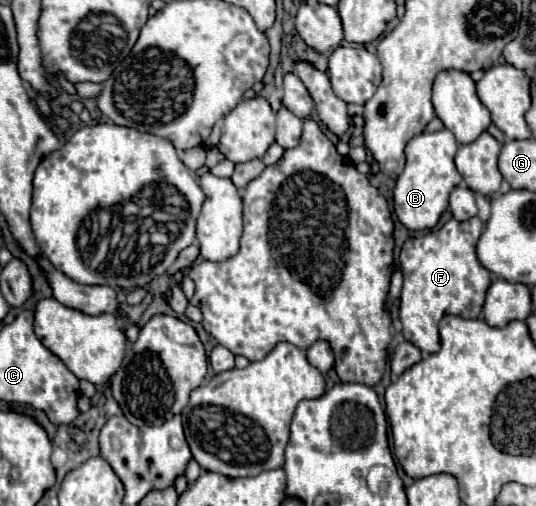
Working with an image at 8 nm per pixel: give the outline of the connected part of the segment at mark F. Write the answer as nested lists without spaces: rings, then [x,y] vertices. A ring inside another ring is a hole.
[[[479,217],[469,221],[449,219],[435,233],[421,237],[409,237],[399,255],[399,267],[403,273],[403,291],[399,305],[399,319],[403,323],[403,337],[417,345],[423,355],[437,353],[439,329],[437,323],[443,315],[461,315],[465,319],[477,319],[485,293],[491,283],[489,271],[479,263],[475,245],[479,241],[483,223]]]

